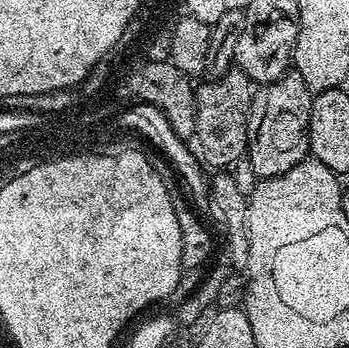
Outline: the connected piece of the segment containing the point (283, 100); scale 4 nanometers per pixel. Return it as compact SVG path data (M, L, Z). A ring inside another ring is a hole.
M293 70L285 72L270 84L263 84L253 93L250 112L247 114L247 146L245 155L250 158L252 170L258 178L283 176L292 166L307 159L310 151L309 86Z

